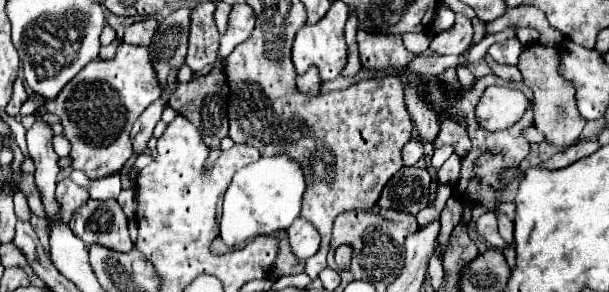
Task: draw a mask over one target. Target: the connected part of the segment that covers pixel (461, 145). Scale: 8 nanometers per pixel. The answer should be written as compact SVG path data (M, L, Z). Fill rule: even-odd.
M446 116L446 120L440 124L440 134L434 142L434 150L438 150L440 146L452 146L454 148L454 154L458 156L464 156L468 150L470 150L470 138L466 134L466 126L464 124L458 124L454 122L452 118Z

